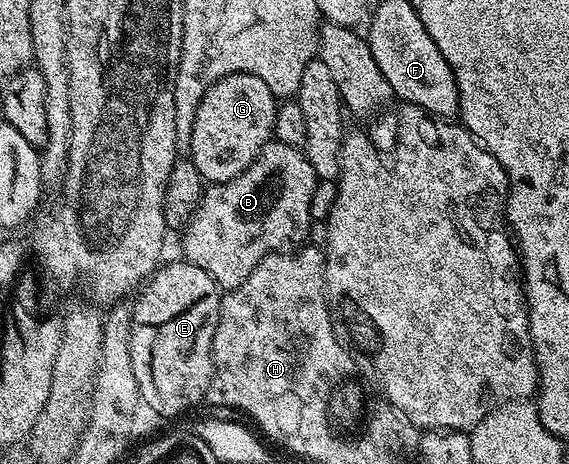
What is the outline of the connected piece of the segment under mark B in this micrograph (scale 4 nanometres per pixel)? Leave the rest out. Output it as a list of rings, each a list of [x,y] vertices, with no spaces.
[[[269,141],[264,144],[264,148],[260,150],[254,157],[254,161],[242,173],[238,173],[236,177],[225,183],[211,184],[203,192],[200,200],[197,201],[196,208],[192,216],[189,217],[187,223],[182,228],[182,236],[180,239],[180,247],[184,250],[183,258],[187,262],[198,265],[210,276],[216,283],[217,288],[231,289],[239,285],[242,281],[246,281],[246,277],[250,277],[250,273],[258,265],[258,261],[262,261],[262,257],[266,257],[272,251],[278,251],[287,248],[289,245],[295,244],[300,234],[310,226],[310,197],[316,188],[318,180],[314,169],[310,165],[310,161],[305,157],[303,150],[298,147],[291,147],[290,145],[282,145],[275,141]]]

